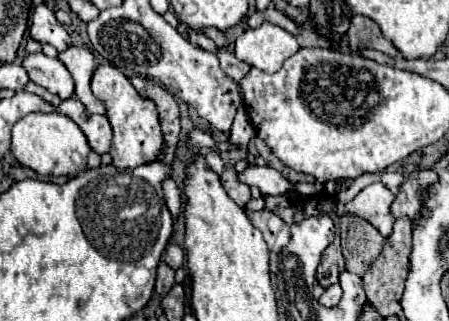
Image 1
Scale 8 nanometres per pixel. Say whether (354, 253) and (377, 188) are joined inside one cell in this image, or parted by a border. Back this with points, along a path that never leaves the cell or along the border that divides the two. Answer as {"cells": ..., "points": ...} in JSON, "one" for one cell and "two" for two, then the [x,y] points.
{"cells":"two","points":[[340,217],[353,215],[364,218],[377,228],[383,235],[383,238],[386,239]]}

